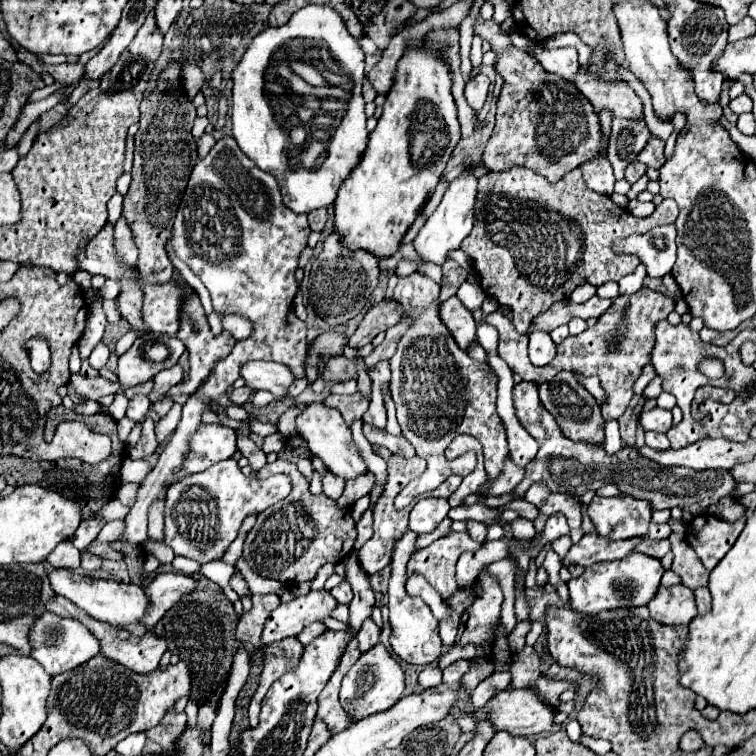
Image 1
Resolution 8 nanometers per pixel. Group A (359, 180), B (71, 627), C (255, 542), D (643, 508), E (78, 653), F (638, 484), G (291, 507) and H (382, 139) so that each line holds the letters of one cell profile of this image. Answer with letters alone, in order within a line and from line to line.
A H
B E
C G
D
F

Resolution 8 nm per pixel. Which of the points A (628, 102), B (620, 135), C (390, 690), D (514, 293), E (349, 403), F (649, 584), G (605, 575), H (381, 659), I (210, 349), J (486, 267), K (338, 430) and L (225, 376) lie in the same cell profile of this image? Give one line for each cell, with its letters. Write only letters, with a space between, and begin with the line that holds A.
A
B
C H
D J
E
F G
I
K
L

